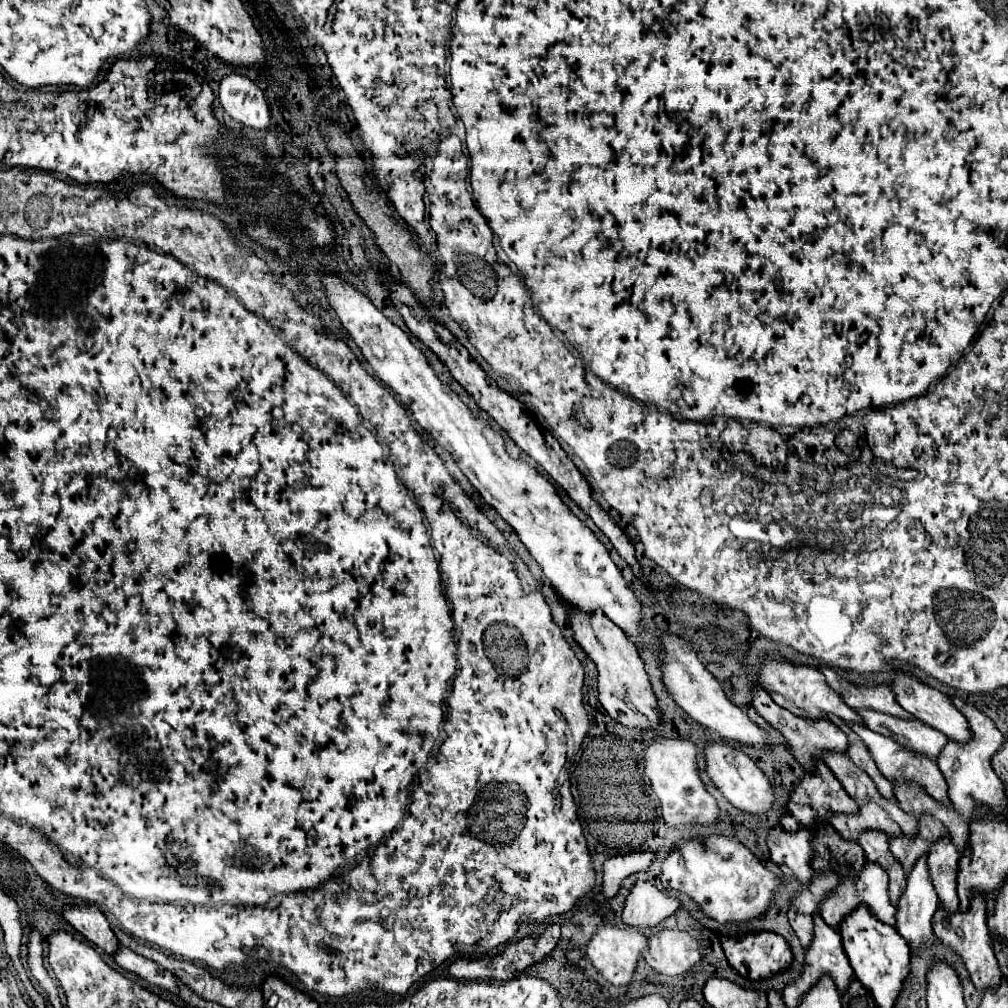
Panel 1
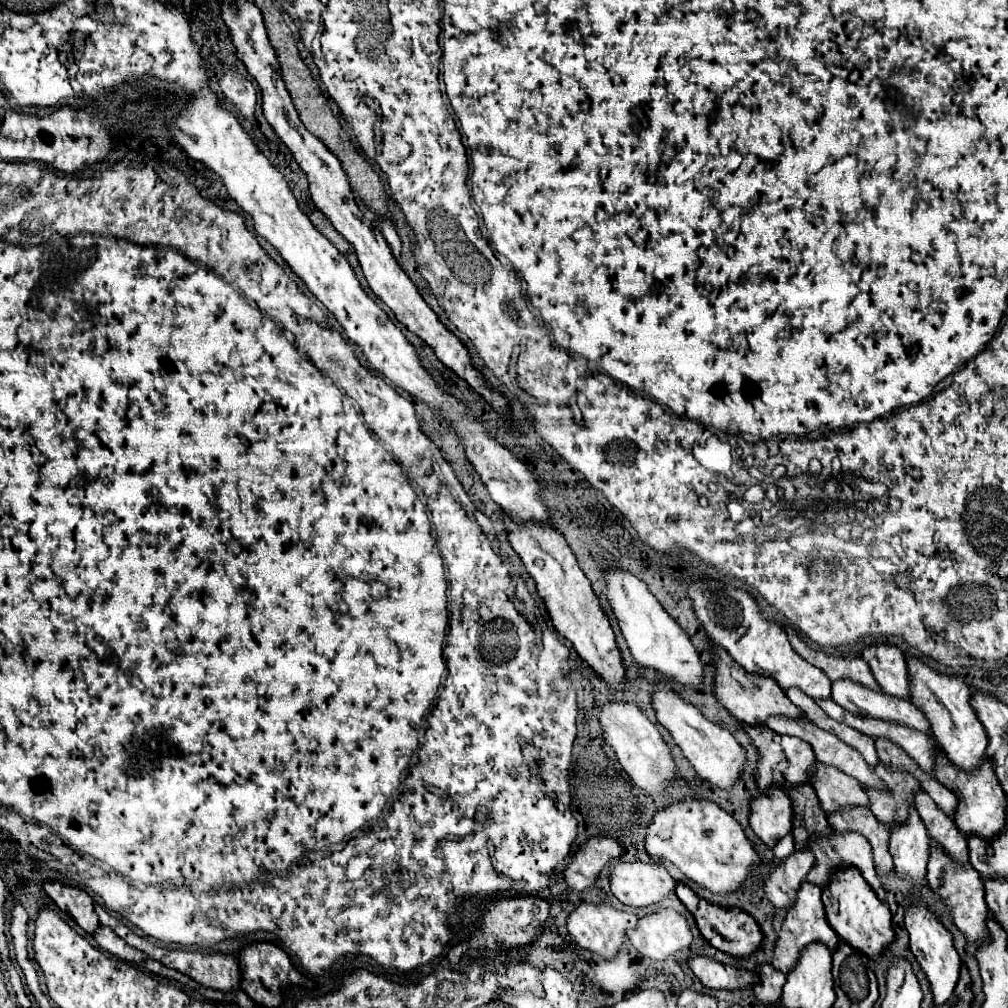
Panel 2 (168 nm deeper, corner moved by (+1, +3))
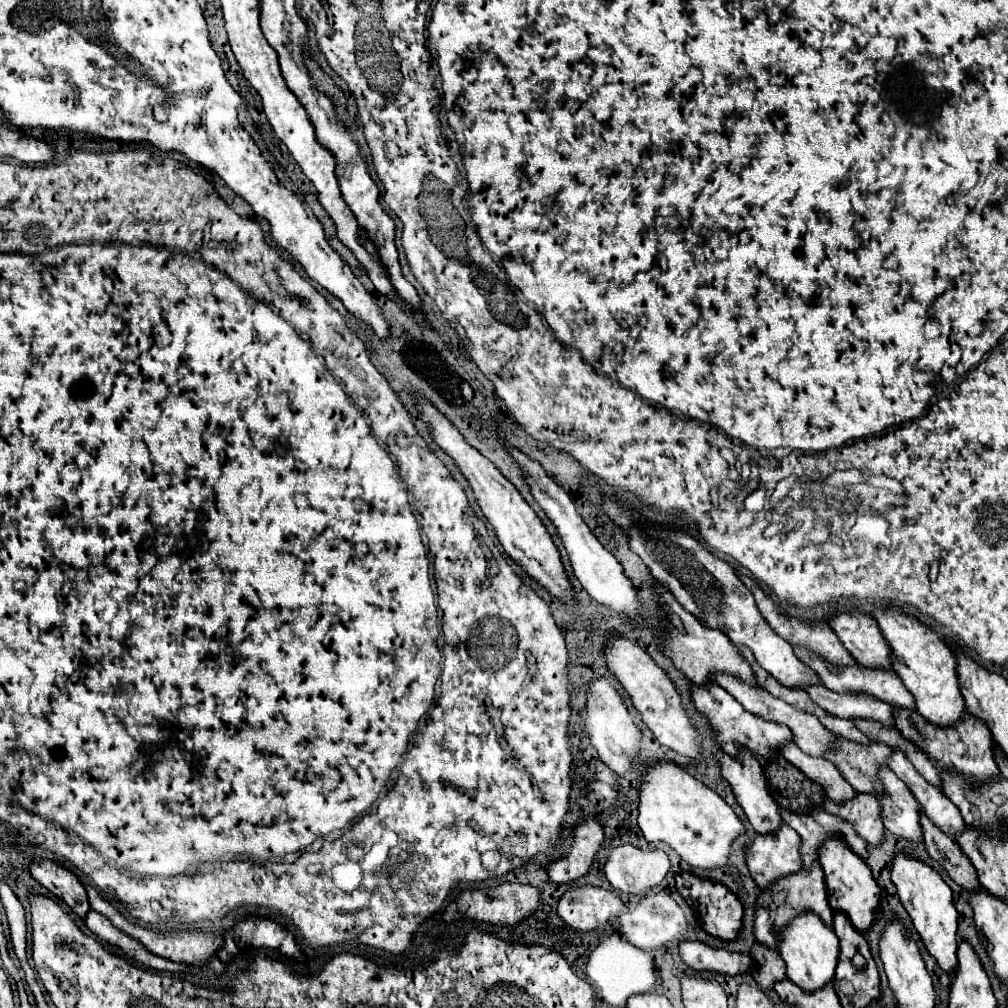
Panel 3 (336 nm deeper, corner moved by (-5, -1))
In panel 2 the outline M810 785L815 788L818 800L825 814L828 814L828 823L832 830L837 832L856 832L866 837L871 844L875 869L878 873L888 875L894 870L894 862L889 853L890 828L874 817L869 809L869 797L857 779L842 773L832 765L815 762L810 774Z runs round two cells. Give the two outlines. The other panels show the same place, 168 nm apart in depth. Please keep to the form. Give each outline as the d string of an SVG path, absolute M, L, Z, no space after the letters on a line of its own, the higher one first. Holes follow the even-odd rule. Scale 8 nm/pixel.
M815 762L810 774L810 785L815 788L825 814L846 807L868 806L869 797L857 779L842 773L832 765Z
M854 806L839 809L828 814L828 823L837 832L856 832L866 837L871 844L875 869L888 875L894 870L894 862L889 853L890 828L874 817L869 806Z

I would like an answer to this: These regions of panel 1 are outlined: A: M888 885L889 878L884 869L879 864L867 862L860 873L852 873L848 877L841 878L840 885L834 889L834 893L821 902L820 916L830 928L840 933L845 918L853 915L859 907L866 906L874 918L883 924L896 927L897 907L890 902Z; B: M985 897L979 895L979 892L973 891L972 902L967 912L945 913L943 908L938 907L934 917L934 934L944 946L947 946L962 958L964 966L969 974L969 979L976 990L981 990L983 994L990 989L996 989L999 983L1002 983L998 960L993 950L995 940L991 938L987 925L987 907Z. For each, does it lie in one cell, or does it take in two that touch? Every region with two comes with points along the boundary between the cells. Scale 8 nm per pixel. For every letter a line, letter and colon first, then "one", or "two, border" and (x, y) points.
A: one
B: one

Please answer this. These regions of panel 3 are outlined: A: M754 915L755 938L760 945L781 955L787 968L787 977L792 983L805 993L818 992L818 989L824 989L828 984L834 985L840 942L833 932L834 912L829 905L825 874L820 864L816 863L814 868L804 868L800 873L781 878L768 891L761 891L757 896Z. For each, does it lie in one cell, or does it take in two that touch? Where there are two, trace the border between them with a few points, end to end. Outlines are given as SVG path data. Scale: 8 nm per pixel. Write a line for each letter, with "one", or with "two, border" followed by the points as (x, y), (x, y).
A: two, border (831, 928), (814, 913), (805, 912), (793, 919), (781, 931), (778, 937), (778, 951)

